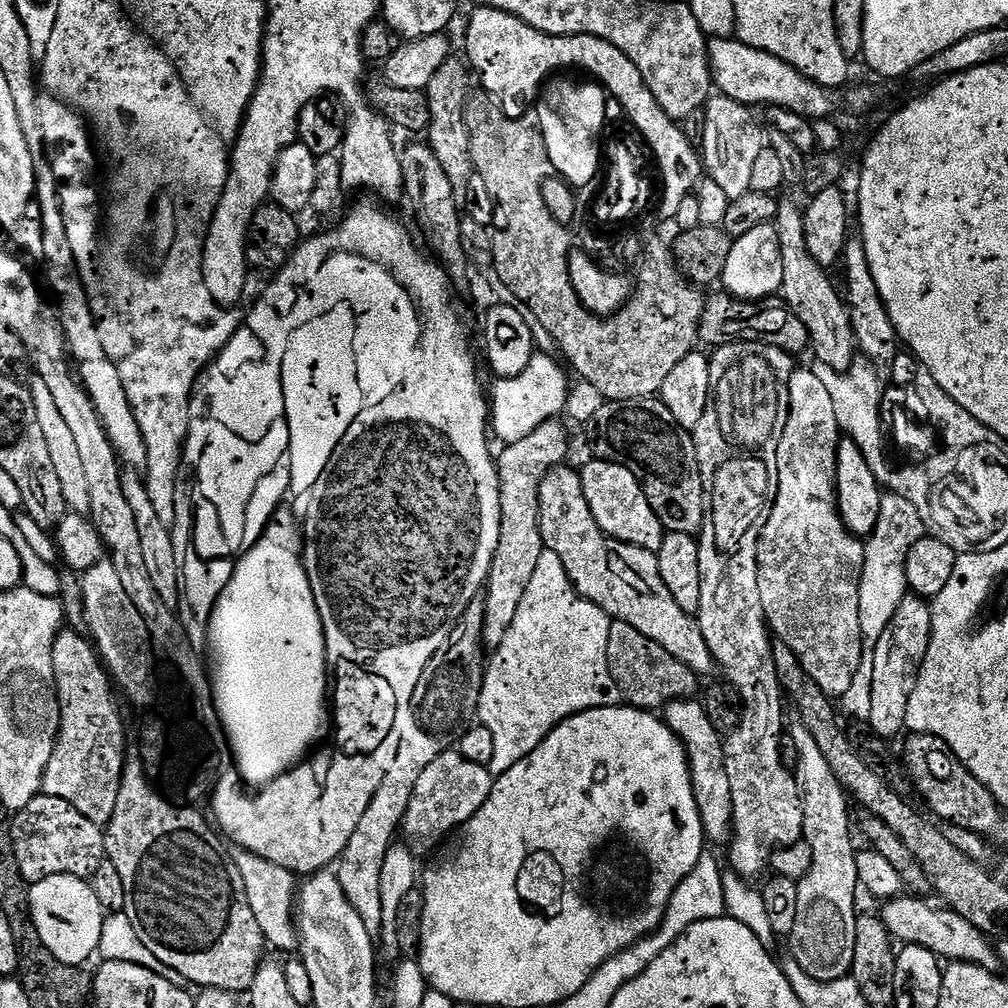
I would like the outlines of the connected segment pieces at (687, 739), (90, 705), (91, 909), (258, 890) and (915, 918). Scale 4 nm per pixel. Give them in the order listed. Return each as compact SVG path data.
M688 698L673 700L665 705L663 719L684 746L684 755L688 758L688 771L692 773L692 793L698 806L700 822L704 835L709 841L727 845L732 838L732 795L730 778L726 778L724 765L724 740L719 736L717 727L705 714L701 701Z
M57 631L52 641L52 678L60 704L60 728L44 771L42 792L70 802L78 814L106 826L114 814L126 759L124 728L116 714L108 690L110 678L99 655L79 631L67 631Z
M51 876L35 881L34 886L27 889L28 910L37 941L59 964L84 966L92 955L97 955L100 947L106 912L100 909L100 900L95 890L88 888L88 883L79 876Z
M240 850L235 854L237 855L236 868L240 871L241 882L244 883L244 896L248 899L246 907L254 910L255 927L260 928L261 932L259 935L284 952L290 951L291 948L293 951L298 944L294 919L294 909L298 903L298 884L297 881L292 881L295 880L293 873L287 872L280 866L274 866L270 861L256 856L252 852Z
M901 894L889 899L884 909L878 912L881 920L888 928L888 935L893 941L901 945L917 944L926 950L930 950L938 958L948 962L962 964L976 964L980 968L995 969L998 961L998 952L985 933L978 931L966 918L959 916L957 912L947 907L931 908L922 898L912 894Z

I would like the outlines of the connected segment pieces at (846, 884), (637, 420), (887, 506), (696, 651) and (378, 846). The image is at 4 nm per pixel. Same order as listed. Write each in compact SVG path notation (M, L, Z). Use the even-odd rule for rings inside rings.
M796 722L792 728L792 744L796 747L796 768L794 764L794 775L796 777L796 785L800 791L800 806L802 814L804 815L804 835L802 837L803 843L806 845L807 852L811 856L811 864L809 870L798 881L797 888L797 918L794 921L794 928L786 937L786 943L790 951L791 959L798 962L798 966L802 970L806 970L806 974L811 980L818 980L821 984L825 984L830 980L843 980L851 973L852 963L854 962L854 934L856 933L856 917L858 909L856 909L856 890L858 891L858 870L856 869L856 855L855 849L852 848L852 836L848 833L848 806L846 801L846 792L841 787L839 781L836 780L835 774L830 770L830 762L826 762L822 750L818 750L818 742L814 742L814 734L810 734L810 730L804 723Z
M609 400L593 414L590 429L591 455L598 460L617 463L634 474L665 533L696 536L703 529L706 486L700 477L700 462L696 460L693 437L689 429L672 421L663 400Z
M887 493L881 497L876 523L865 543L863 572L859 584L859 626L862 628L863 636L860 660L874 661L875 648L907 595L907 587L898 578L898 581L892 578L892 568L899 569L903 565L909 549L917 541L925 539L927 532L924 521L908 499L896 493Z
M568 467L550 468L538 480L539 525L543 547L547 551L558 554L558 558L562 558L562 566L572 580L572 585L576 587L576 591L599 606L612 620L626 622L634 626L634 630L646 634L646 638L654 638L654 642L658 642L662 650L670 650L670 654L674 654L674 658L681 660L691 672L703 674L703 672L713 671L714 661L706 646L706 638L702 638L699 623L689 613L680 609L678 602L674 602L674 598L666 590L658 570L656 553L648 552L636 545L624 544L604 533L587 504L579 471Z
M408 727L400 736L398 751L382 777L378 790L374 790L374 798L370 798L370 806L366 806L366 814L358 821L354 834L350 834L350 842L346 842L346 850L342 850L334 871L351 907L362 920L369 934L376 934L383 929L382 918L382 858L386 858L386 850L390 850L398 833L401 831L404 815L410 806L410 798L414 794L414 786L418 786L418 778L422 778L422 770L434 762L442 753L449 751L440 736L424 736L420 728Z

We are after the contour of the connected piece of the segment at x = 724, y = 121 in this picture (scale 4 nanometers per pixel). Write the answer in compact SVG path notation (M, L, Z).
M713 95L703 109L704 116L704 148L702 144L702 164L712 175L714 181L720 183L723 195L729 201L739 201L741 196L748 195L751 186L751 170L758 154L766 147L764 132L758 121L752 117L753 109L740 104L728 96Z

